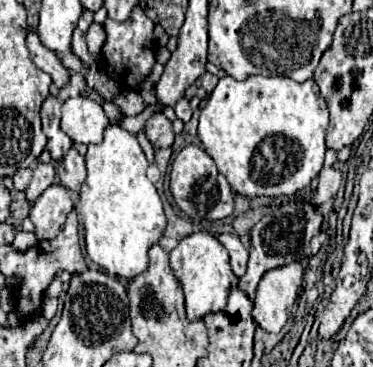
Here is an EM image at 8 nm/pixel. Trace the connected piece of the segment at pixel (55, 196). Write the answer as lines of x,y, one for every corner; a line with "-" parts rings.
62,184
48,186
30,210
30,220
36,226
38,240
50,240
60,234
70,210
72,198
68,194
68,188
64,188

